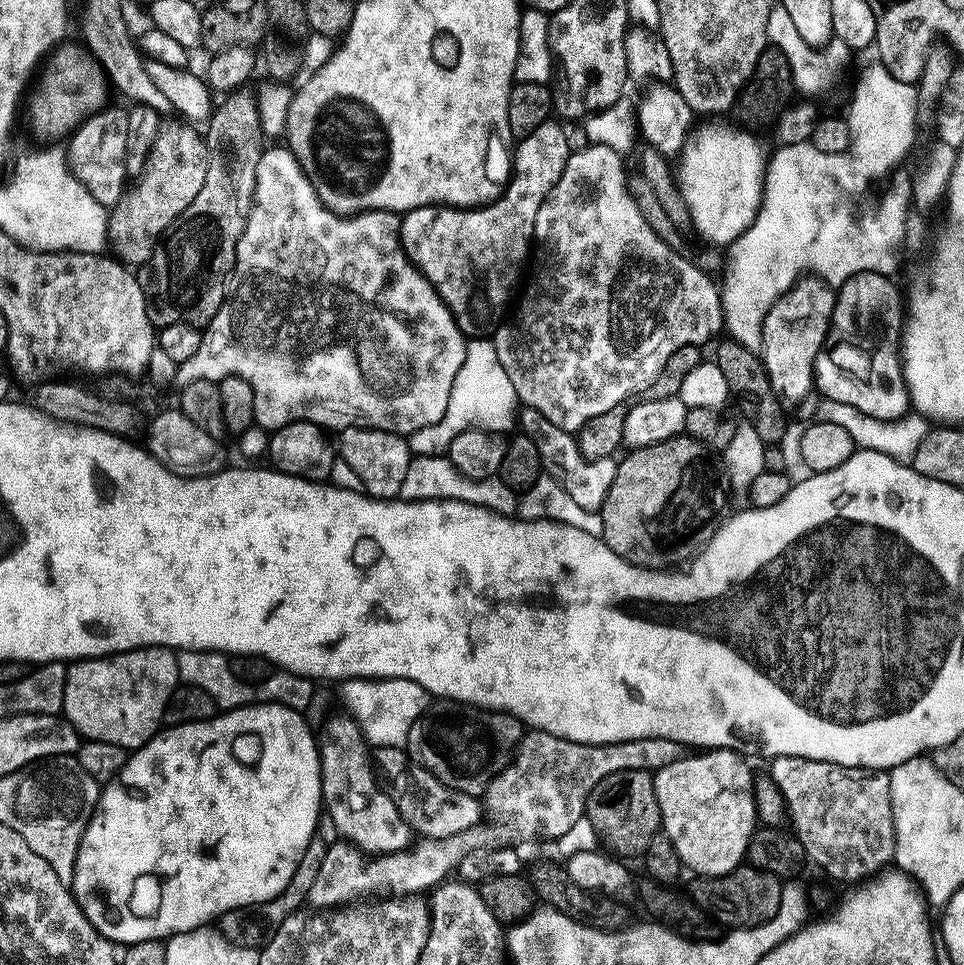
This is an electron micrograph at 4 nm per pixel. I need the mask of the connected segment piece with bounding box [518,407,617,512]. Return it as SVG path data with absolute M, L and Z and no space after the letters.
M521 407L519 409L518 428L523 435L532 439L534 446L538 446L541 469L547 475L555 478L562 486L562 490L566 490L566 494L570 494L570 498L574 498L574 502L578 502L578 506L591 512L599 510L614 482L617 461L611 456L587 460L582 454L582 450L578 450L573 433L554 426L554 422L550 422L533 408Z

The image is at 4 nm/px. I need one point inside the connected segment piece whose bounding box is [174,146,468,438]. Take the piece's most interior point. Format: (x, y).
(298, 264)

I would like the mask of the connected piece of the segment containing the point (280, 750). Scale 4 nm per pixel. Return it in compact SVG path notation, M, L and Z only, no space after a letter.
M253 702L242 708L229 708L221 711L209 720L174 724L165 727L150 738L141 748L129 755L115 780L103 785L100 801L96 810L88 819L84 833L96 842L81 842L72 883L72 895L76 897L78 906L86 914L86 918L113 945L135 946L149 942L160 942L179 932L189 932L219 921L221 916L237 910L248 910L258 904L264 904L270 898L282 894L294 878L294 870L298 870L298 862L302 854L310 846L317 835L316 823L322 816L322 797L320 794L320 749L317 737L308 729L305 717L286 706Z

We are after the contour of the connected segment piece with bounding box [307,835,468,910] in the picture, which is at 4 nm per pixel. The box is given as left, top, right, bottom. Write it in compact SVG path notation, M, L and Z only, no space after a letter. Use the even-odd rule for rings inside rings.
M452 835L450 838L420 842L412 852L412 862L381 862L372 860L366 863L360 860L361 855L346 842L330 844L324 851L322 865L318 868L318 875L310 886L307 898L309 905L313 904L316 910L336 910L341 906L360 902L360 894L368 892L406 892L410 896L429 891L437 884L447 879L447 876L463 860L467 850L465 835ZM369 864L372 870L366 866Z

